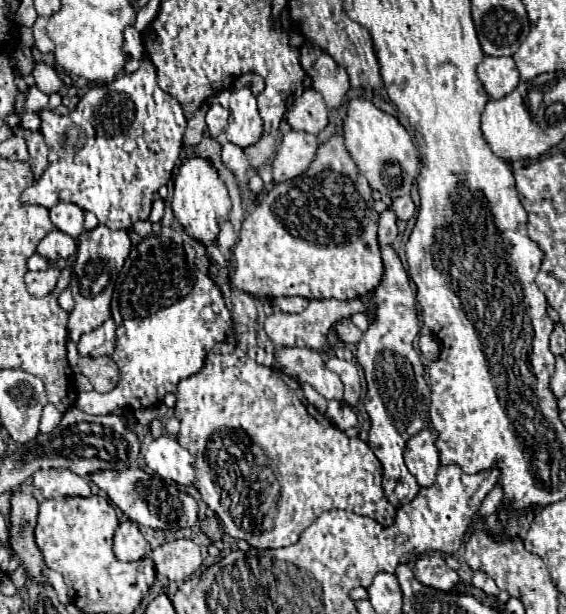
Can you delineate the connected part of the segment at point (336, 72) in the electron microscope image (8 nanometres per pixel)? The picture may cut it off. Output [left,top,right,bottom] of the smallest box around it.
[308,53,350,109]

